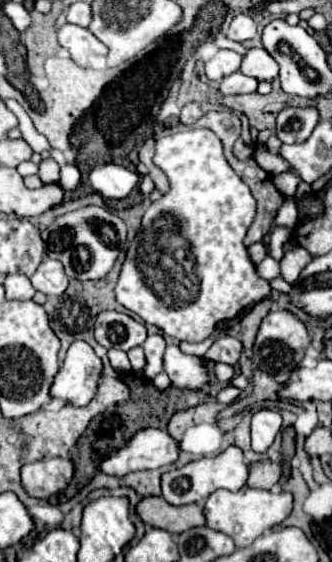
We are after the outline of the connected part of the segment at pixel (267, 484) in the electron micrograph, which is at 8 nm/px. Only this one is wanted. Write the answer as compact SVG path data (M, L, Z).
M262 460L256 464L250 464L250 476L248 476L248 486L250 488L260 488L260 490L270 490L280 478L280 464L272 460Z

